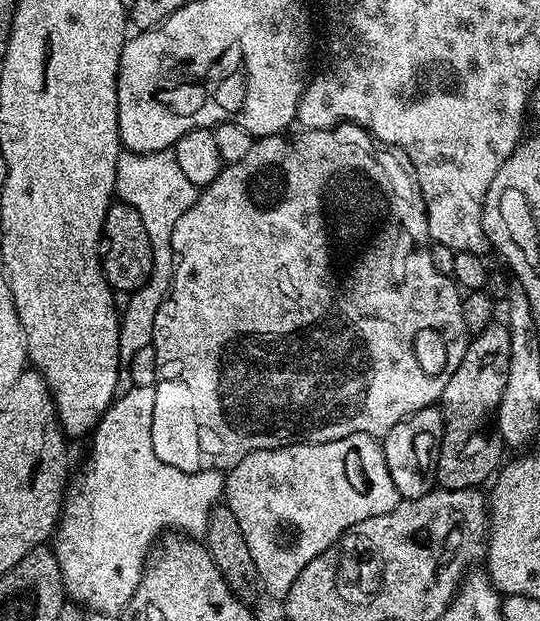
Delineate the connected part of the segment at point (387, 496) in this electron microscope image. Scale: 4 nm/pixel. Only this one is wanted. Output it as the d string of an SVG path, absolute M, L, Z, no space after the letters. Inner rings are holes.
M354 433L349 435L349 439L317 441L315 455L319 459L317 465L305 465L305 443L285 445L283 453L281 447L258 449L245 455L245 459L232 465L225 473L223 501L229 507L229 511L233 511L237 524L241 526L241 535L245 535L249 555L253 555L253 563L257 567L262 592L267 592L271 597L279 597L278 599L286 598L289 587L293 579L297 579L300 568L317 559L317 555L321 555L321 551L329 548L346 529L373 515L385 515L385 511L393 511L393 507L401 500L397 487L393 487L393 479L385 463L382 444L367 433ZM351 465L363 467L369 481L361 481L361 475L347 475L351 471ZM367 489L371 489L375 495L381 493L381 497L369 497L365 493ZM280 528L291 532L287 553L279 553Z

